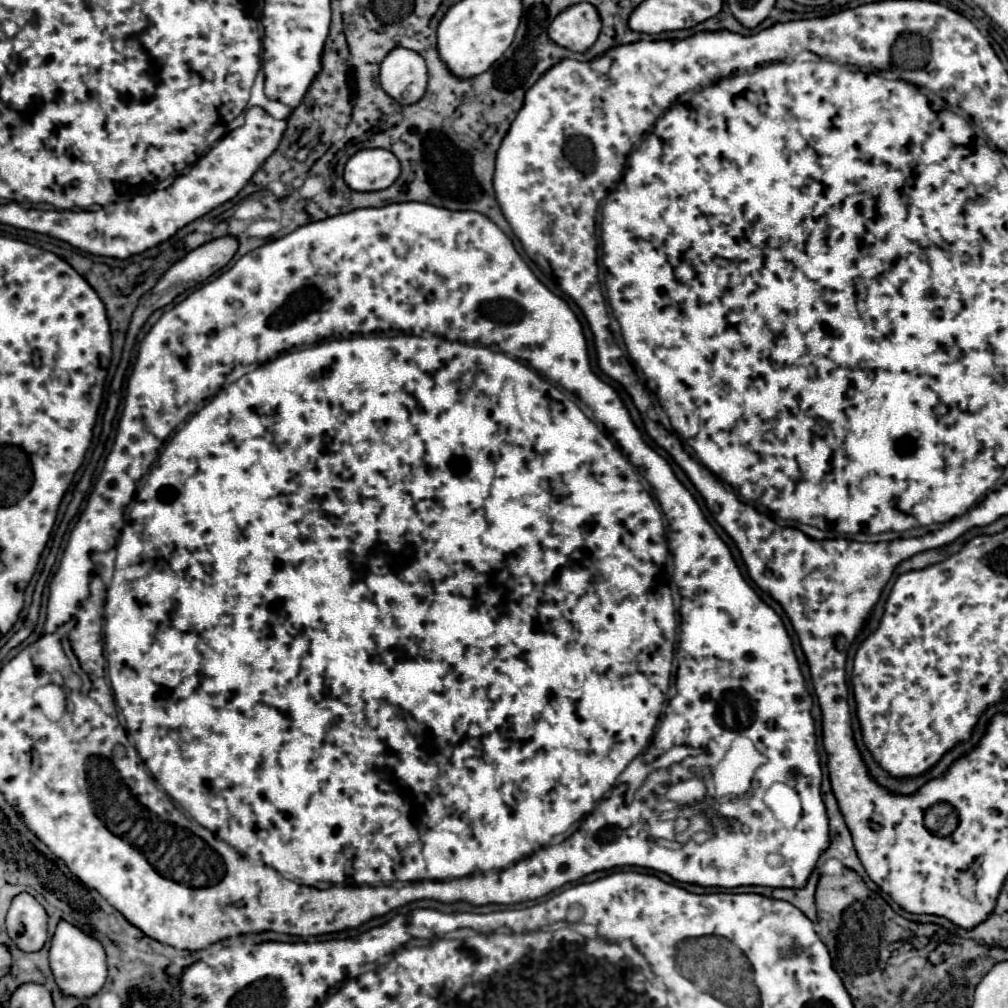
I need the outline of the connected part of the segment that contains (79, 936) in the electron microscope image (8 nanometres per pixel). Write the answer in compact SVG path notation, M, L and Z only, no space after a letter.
M59 922L49 948L49 964L53 978L61 990L63 996L75 996L75 998L89 998L95 996L107 978L107 966L105 966L105 952L103 946L81 932L79 928L71 926L69 922Z

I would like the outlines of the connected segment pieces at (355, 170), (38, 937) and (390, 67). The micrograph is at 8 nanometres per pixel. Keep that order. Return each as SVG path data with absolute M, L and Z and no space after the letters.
M361 150L345 166L345 182L351 190L373 192L389 188L399 176L399 160L389 150Z
M31 894L13 898L7 912L7 934L23 952L37 952L47 942L47 914Z
M407 48L391 50L381 62L381 88L401 106L411 106L425 96L427 66L425 60Z

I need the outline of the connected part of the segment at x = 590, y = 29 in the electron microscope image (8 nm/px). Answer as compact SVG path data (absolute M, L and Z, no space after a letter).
M577 4L555 18L555 24L549 26L549 38L571 52L585 52L595 44L599 30L597 10L591 4Z

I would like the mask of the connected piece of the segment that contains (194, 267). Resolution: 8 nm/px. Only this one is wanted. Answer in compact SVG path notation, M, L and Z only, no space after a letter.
M223 236L223 238L211 240L211 242L203 244L203 246L199 246L197 250L189 252L189 254L187 254L185 258L181 258L179 262L175 262L175 264L173 264L173 266L171 266L171 268L159 278L159 282L153 286L153 290L149 290L149 294L143 294L143 296L141 296L141 302L139 302L139 306L135 308L133 318L131 318L131 324L129 324L129 330L127 330L127 340L125 340L125 348L123 348L121 364L119 364L119 368L117 368L115 376L113 376L113 390L115 390L115 392L121 388L121 382L123 382L125 370L127 370L127 366L129 366L131 348L133 348L133 344L135 344L135 336L139 334L141 326L145 324L145 320L147 320L155 310L159 310L159 308L171 304L171 302L175 300L175 296L179 296L181 292L185 292L185 290L189 290L189 288L193 288L193 286L205 282L211 274L215 274L217 270L221 270L223 266L227 266L235 252L237 252L237 240L235 240L235 238L231 238L231 236Z

